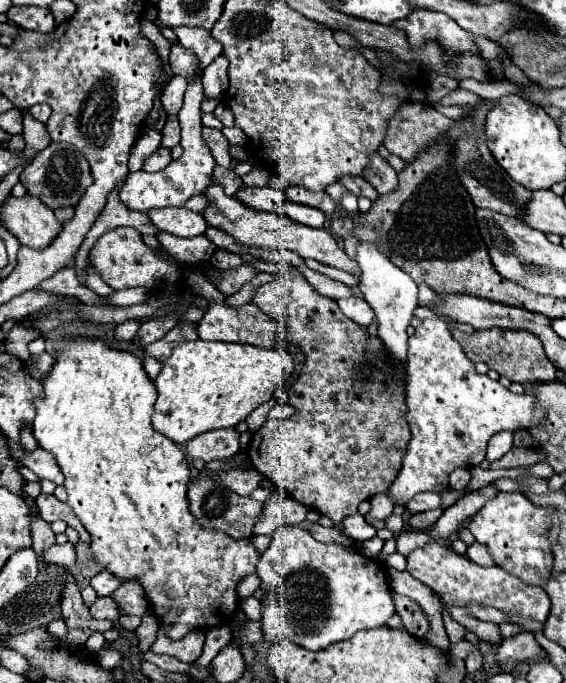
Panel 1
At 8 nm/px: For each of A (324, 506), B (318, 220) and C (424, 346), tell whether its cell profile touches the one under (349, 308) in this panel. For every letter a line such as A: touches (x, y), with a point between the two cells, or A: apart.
A: touches (349, 317)
B: apart
C: apart

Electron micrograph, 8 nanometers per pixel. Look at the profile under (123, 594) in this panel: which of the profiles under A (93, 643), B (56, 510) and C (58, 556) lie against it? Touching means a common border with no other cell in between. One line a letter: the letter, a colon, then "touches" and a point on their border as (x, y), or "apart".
A: apart
B: apart
C: apart

